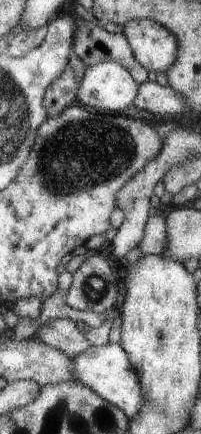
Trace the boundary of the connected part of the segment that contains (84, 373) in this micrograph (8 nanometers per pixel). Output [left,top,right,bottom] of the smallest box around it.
[70,342,146,417]

